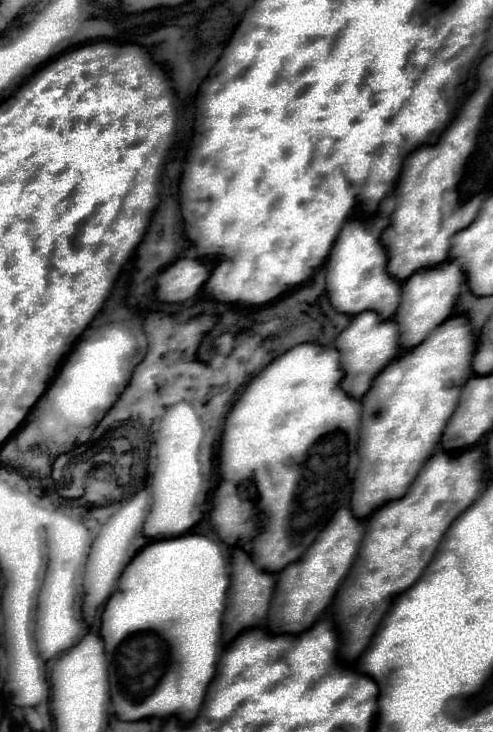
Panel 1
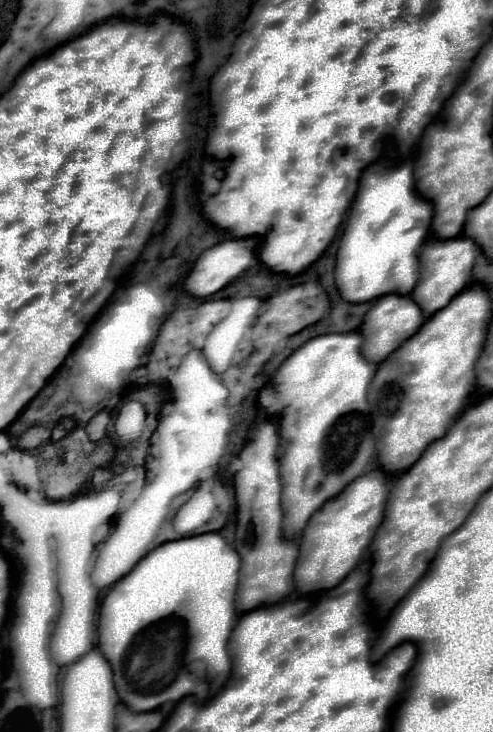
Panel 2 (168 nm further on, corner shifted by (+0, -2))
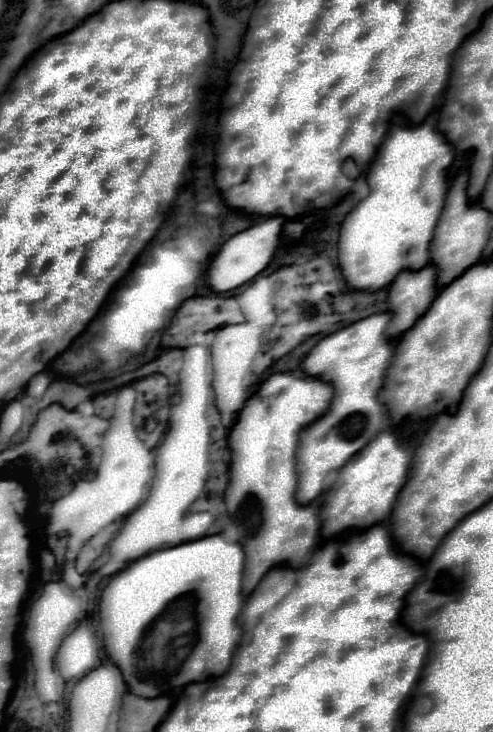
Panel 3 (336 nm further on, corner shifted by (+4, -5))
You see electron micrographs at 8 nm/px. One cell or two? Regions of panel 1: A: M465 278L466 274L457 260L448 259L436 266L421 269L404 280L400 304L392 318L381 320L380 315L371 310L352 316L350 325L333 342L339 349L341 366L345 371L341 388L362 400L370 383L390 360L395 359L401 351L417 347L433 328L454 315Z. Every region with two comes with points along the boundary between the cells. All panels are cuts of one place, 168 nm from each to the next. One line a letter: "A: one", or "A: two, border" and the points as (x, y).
A: two, border (393, 316), (394, 321), (399, 327), (399, 348), (401, 350)

